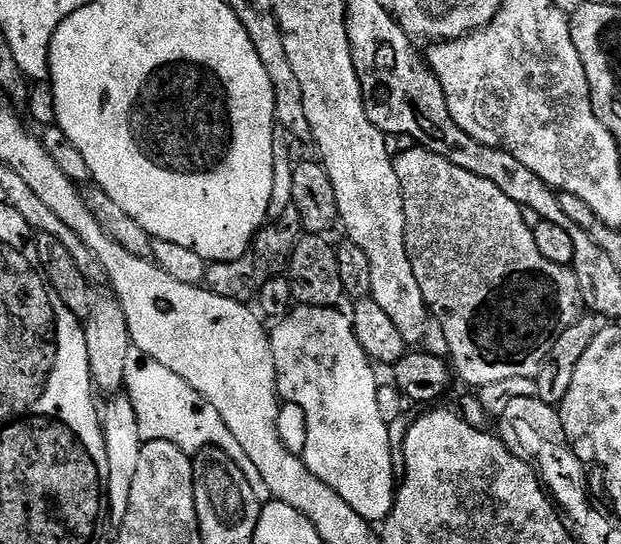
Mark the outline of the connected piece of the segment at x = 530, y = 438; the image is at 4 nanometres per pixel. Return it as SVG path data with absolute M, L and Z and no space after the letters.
M536 398L512 400L502 414L497 415L497 437L516 457L529 462L542 479L542 485L548 491L557 509L567 517L585 515L589 511L586 498L586 470L580 459L574 455L575 447L566 439L562 427L561 413L555 407L544 404Z

